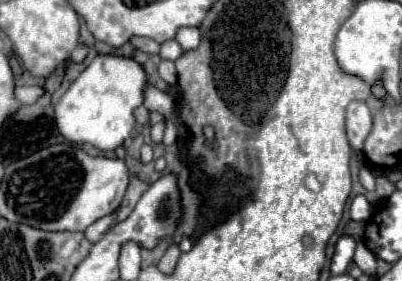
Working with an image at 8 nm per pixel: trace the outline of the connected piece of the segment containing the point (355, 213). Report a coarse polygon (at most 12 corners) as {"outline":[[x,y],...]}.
{"outline":[[357,196],[350,206],[353,221],[369,220],[373,207],[365,196]]}

